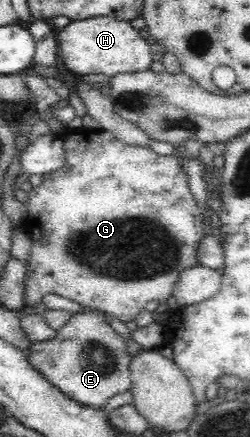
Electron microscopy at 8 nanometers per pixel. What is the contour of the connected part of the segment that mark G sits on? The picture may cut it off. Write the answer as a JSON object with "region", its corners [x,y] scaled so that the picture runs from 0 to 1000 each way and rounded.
{"region":[[[272,288],[228,309],[236,323],[252,327],[256,375],[220,394],[176,398],[172,416],[132,428],[108,442],[100,476],[108,497],[92,503],[88,524],[116,540],[128,563],[112,595],[92,597],[104,604],[104,636],[92,659],[92,700],[100,712],[120,712],[192,673],[228,673],[252,682],[276,682],[348,707],[372,705],[400,714],[436,719],[488,739],[512,739],[540,732],[556,716],[580,707],[580,696],[604,686],[656,691],[688,677],[688,664],[708,645],[712,632],[732,618],[792,606],[784,595],[780,568],[788,554],[816,540],[808,519],[816,517],[808,483],[792,476],[780,453],[764,442],[760,416],[748,396],[732,389],[720,364],[692,355],[636,355],[596,336],[524,334],[504,325],[476,320],[452,302],[420,297],[284,297]]]}

